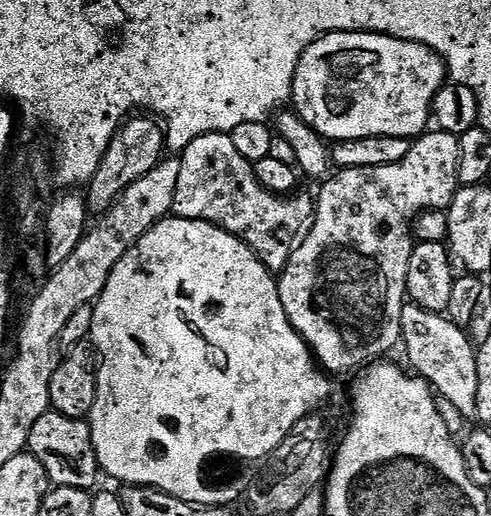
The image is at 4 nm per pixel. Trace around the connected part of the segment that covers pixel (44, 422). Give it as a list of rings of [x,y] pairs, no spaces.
[[[48,410],[42,417],[38,417],[38,421],[34,421],[26,451],[27,454],[38,457],[42,469],[46,469],[46,477],[52,487],[92,491],[97,486],[95,483],[102,479],[88,419],[66,417],[57,411]]]

